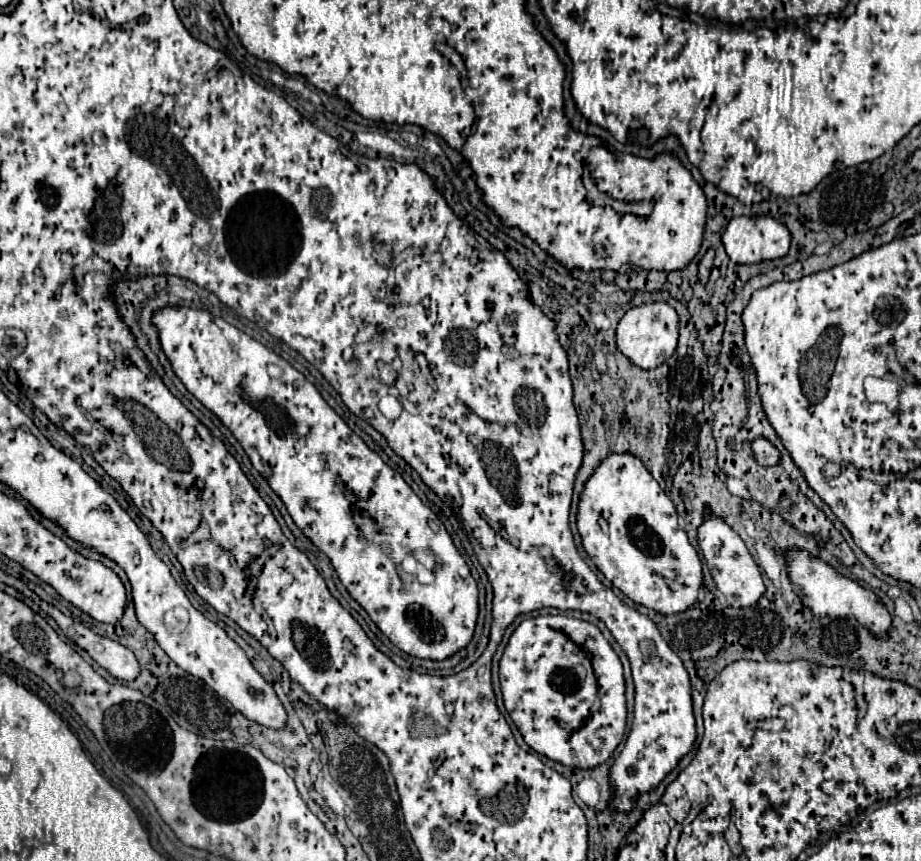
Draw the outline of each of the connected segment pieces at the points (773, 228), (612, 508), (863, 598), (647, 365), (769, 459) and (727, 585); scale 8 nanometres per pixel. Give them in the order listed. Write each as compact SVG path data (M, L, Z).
M735 216L723 232L723 244L733 262L753 264L753 262L783 258L789 252L791 234L781 222L773 220L771 216Z
M609 454L595 468L579 496L577 526L589 558L633 602L661 614L683 612L699 602L701 560L679 528L673 502L637 456Z
M787 550L785 566L791 584L799 586L799 596L803 606L807 606L815 616L833 616L833 618L855 618L859 624L869 628L873 636L887 638L891 630L891 614L885 604L867 588L853 582L851 578L837 572L825 560L809 554L807 550Z
M651 302L629 308L617 326L617 348L643 370L653 370L665 360L669 360L677 348L677 338L679 316L667 302Z
M757 438L753 442L753 452L755 452L755 460L761 466L775 466L779 462L779 450L765 438Z
M707 516L701 522L701 526L697 528L697 542L703 552L705 564L709 566L709 572L713 576L717 590L725 594L725 598L731 606L735 606L735 608L753 606L763 596L765 584L763 584L763 576L761 576L759 566L751 558L749 550L745 548L743 540L739 538L739 534L723 518Z

